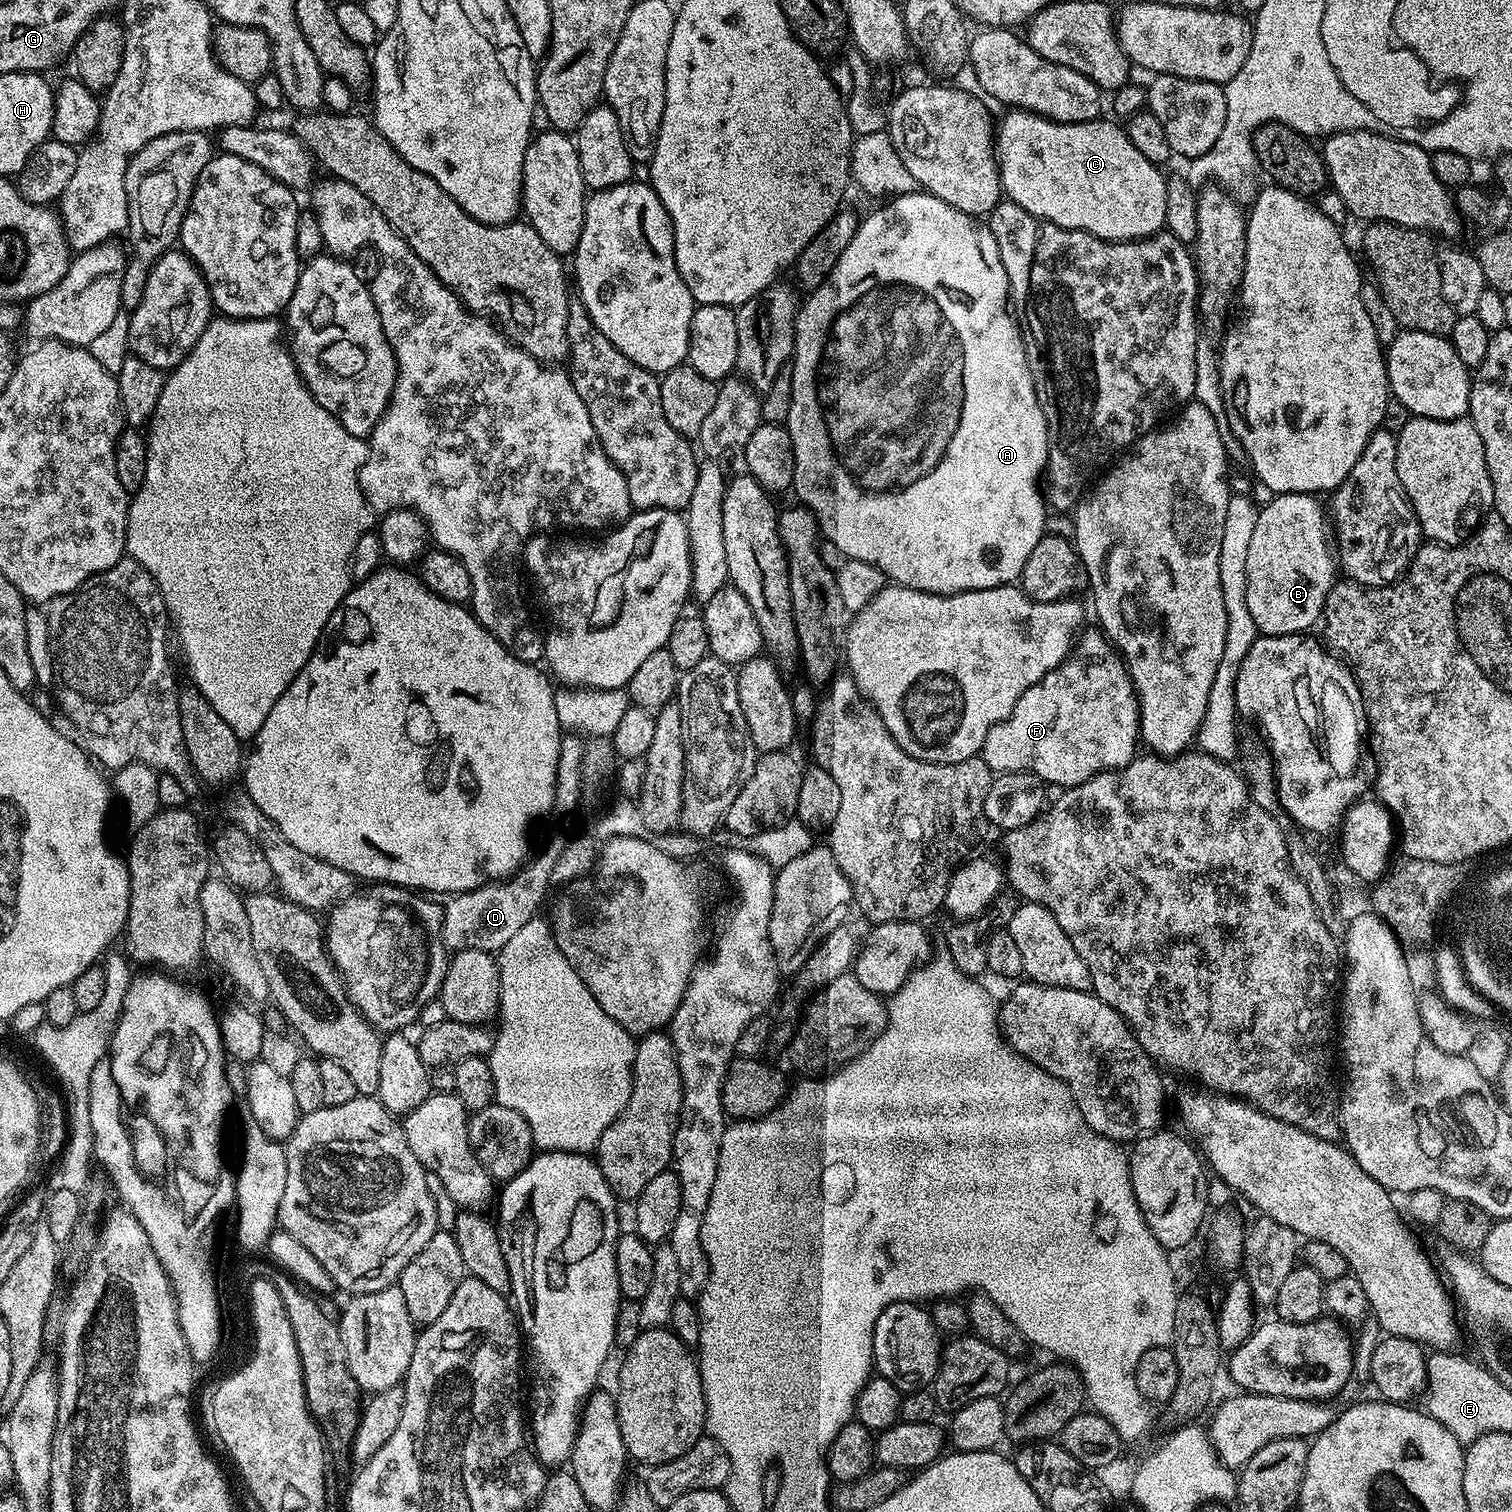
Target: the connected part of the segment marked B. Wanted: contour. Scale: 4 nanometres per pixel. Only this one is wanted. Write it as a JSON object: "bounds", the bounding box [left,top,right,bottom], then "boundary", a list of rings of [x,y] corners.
{"bounds":[1246,492,1338,636],"boundary":[[[1282,492],[1276,494],[1270,506],[1260,509],[1258,523],[1254,526],[1254,535],[1250,538],[1250,547],[1246,557],[1246,606],[1250,609],[1250,618],[1254,618],[1254,626],[1261,636],[1295,636],[1307,633],[1308,628],[1317,627],[1318,621],[1324,615],[1324,603],[1328,597],[1328,591],[1338,580],[1338,556],[1334,551],[1334,532],[1330,527],[1330,516],[1319,504],[1315,495],[1306,492]]]}

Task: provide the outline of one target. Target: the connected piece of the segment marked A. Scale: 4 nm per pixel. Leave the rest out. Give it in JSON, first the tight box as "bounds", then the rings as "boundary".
{"bounds":[786,190,1048,596],"boundary":[[[923,190],[906,193],[904,196],[893,196],[887,202],[881,203],[881,208],[876,208],[868,217],[859,221],[854,238],[846,250],[838,258],[834,270],[811,293],[808,301],[799,305],[796,314],[796,346],[794,355],[790,361],[792,370],[792,401],[790,402],[790,414],[786,421],[786,427],[792,439],[794,450],[794,492],[800,495],[799,503],[810,509],[816,516],[816,523],[823,539],[834,542],[838,550],[849,560],[861,560],[870,562],[870,566],[878,566],[885,577],[893,585],[901,588],[913,588],[919,592],[932,592],[935,596],[953,596],[956,592],[973,592],[974,590],[986,590],[997,588],[1003,584],[1012,584],[1019,581],[1020,571],[1026,566],[1026,558],[1030,558],[1030,550],[1038,546],[1038,542],[1046,535],[1046,519],[1044,520],[1044,508],[1046,500],[1042,495],[1042,477],[1046,472],[1048,463],[1048,427],[1046,418],[1042,414],[1042,406],[1038,402],[1038,394],[1034,390],[1034,378],[1026,358],[1024,338],[1020,325],[1010,311],[1010,289],[1006,266],[1002,266],[1002,254],[998,254],[998,242],[994,242],[994,234],[987,226],[980,228],[973,217],[966,215],[962,210],[954,210],[942,198],[934,198]]]}

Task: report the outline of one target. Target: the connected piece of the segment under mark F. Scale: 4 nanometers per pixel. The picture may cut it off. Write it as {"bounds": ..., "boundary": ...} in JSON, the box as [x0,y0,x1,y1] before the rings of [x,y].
{"bounds":[982,630,1140,789],"boundary":[[[1084,630],[1076,637],[1074,651],[1050,674],[1046,674],[1034,686],[1018,698],[1014,710],[1002,722],[998,722],[986,734],[982,758],[994,774],[1005,772],[1033,772],[1045,785],[1057,784],[1057,789],[1073,788],[1086,782],[1099,772],[1111,772],[1113,768],[1125,768],[1137,755],[1140,740],[1140,711],[1132,690],[1128,668],[1103,631]]]}

